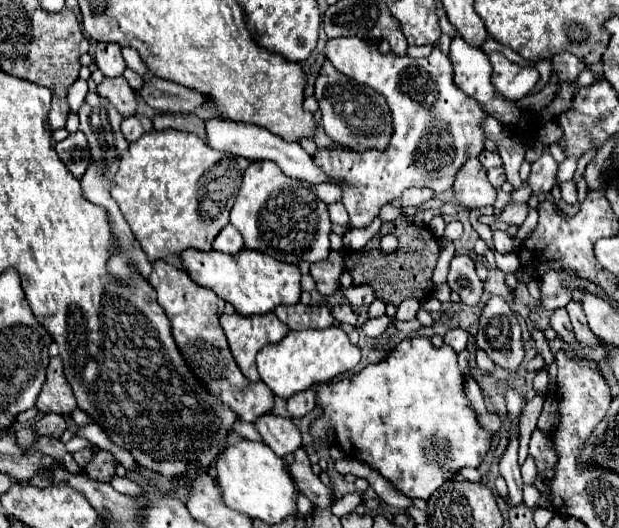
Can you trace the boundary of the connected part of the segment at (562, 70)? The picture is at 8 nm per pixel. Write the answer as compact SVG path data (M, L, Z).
M559 53L551 59L551 63L553 63L553 73L559 79L559 85L567 81L577 81L579 73L585 69L585 65L571 53Z

